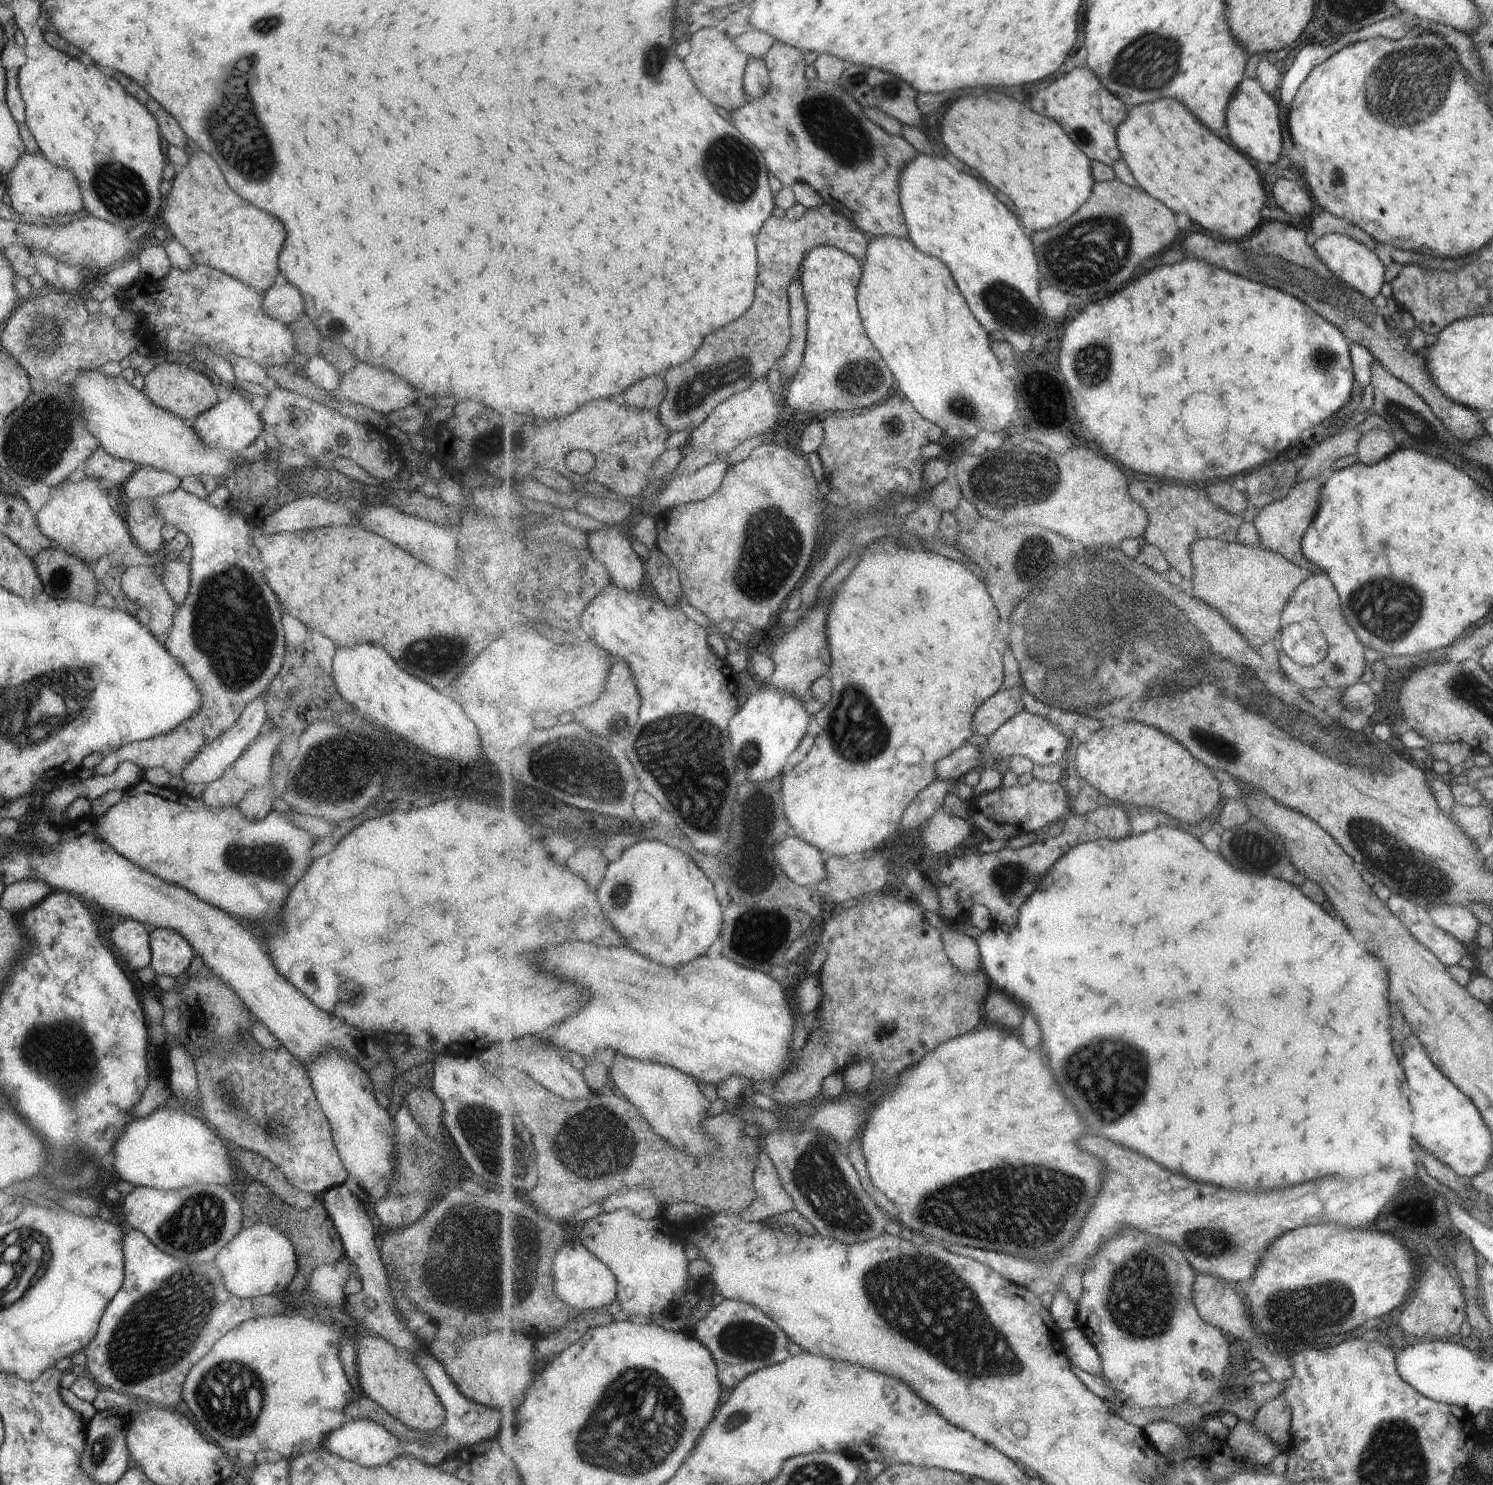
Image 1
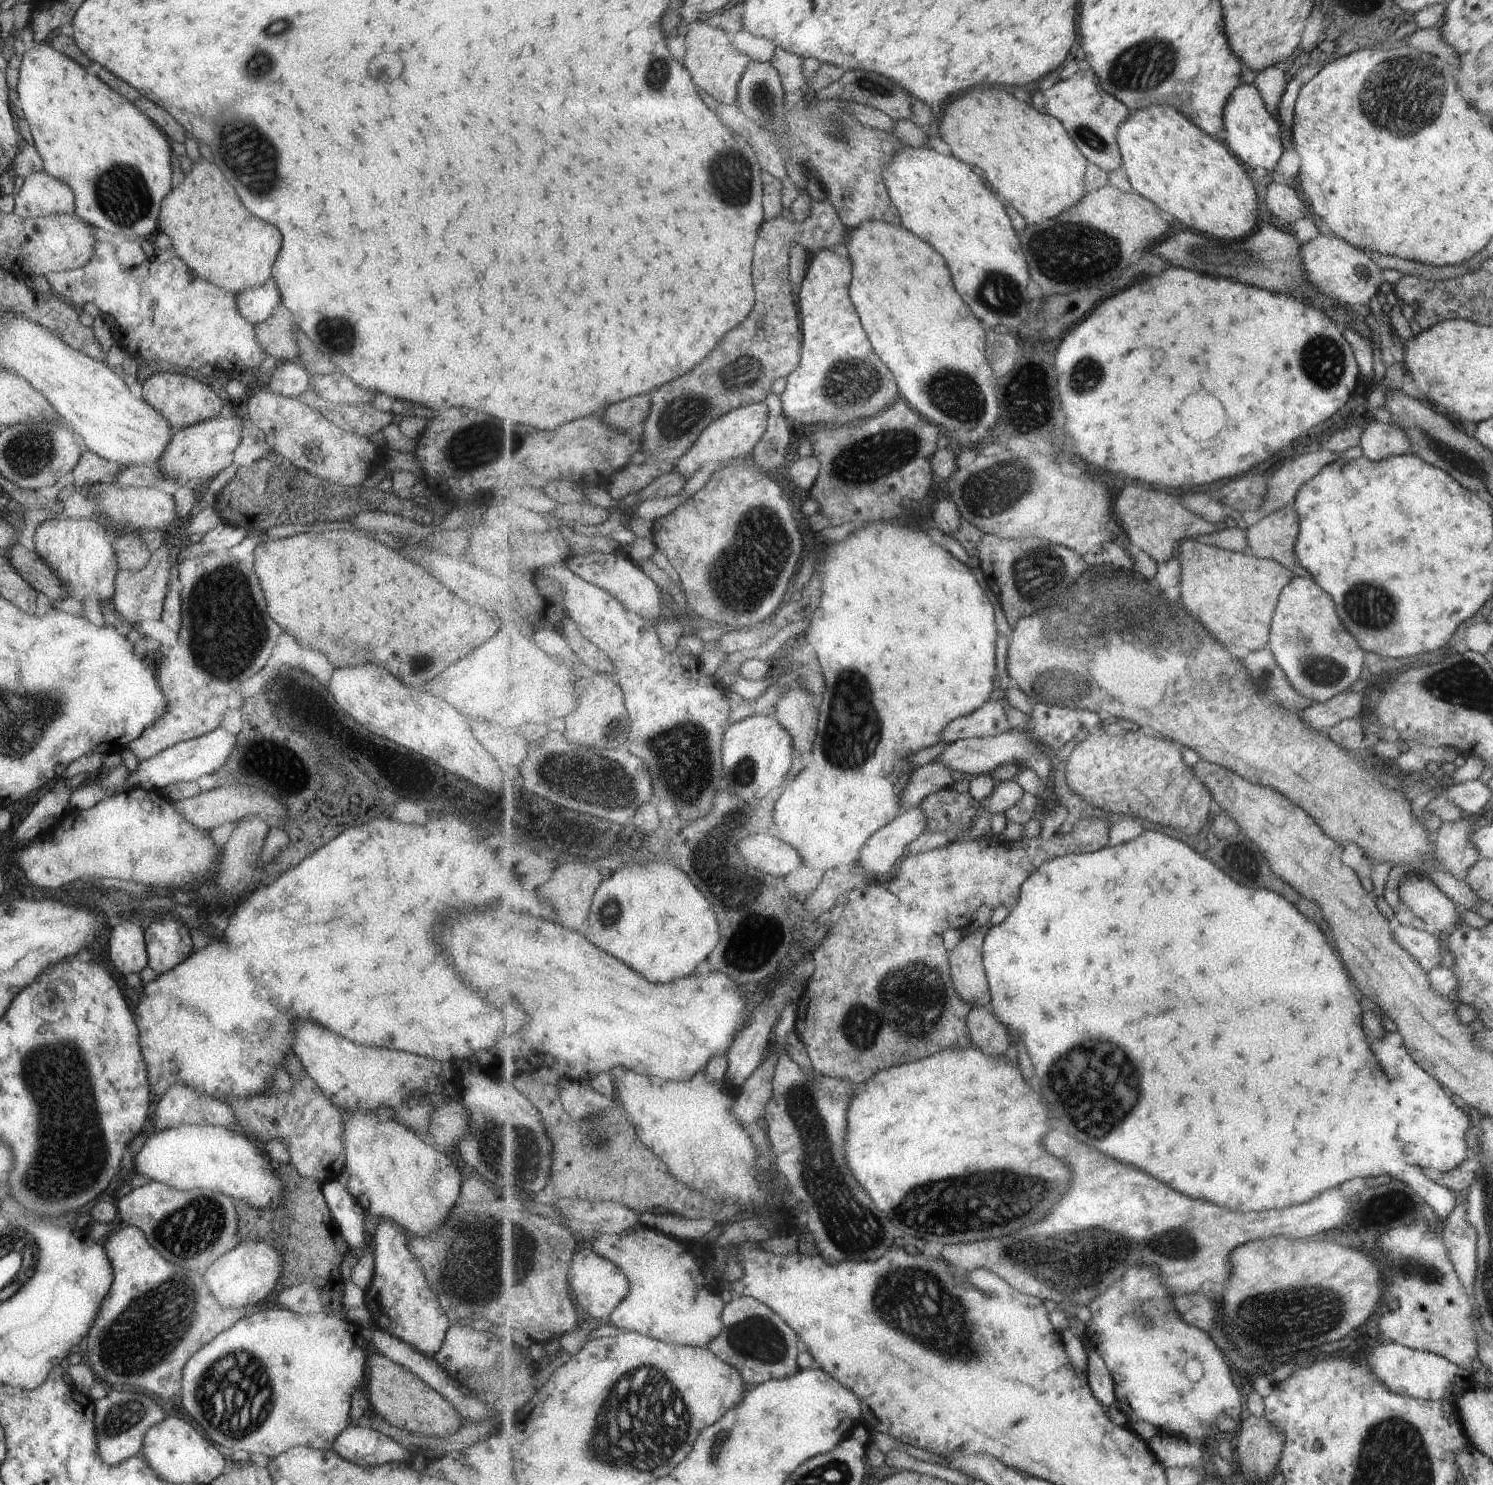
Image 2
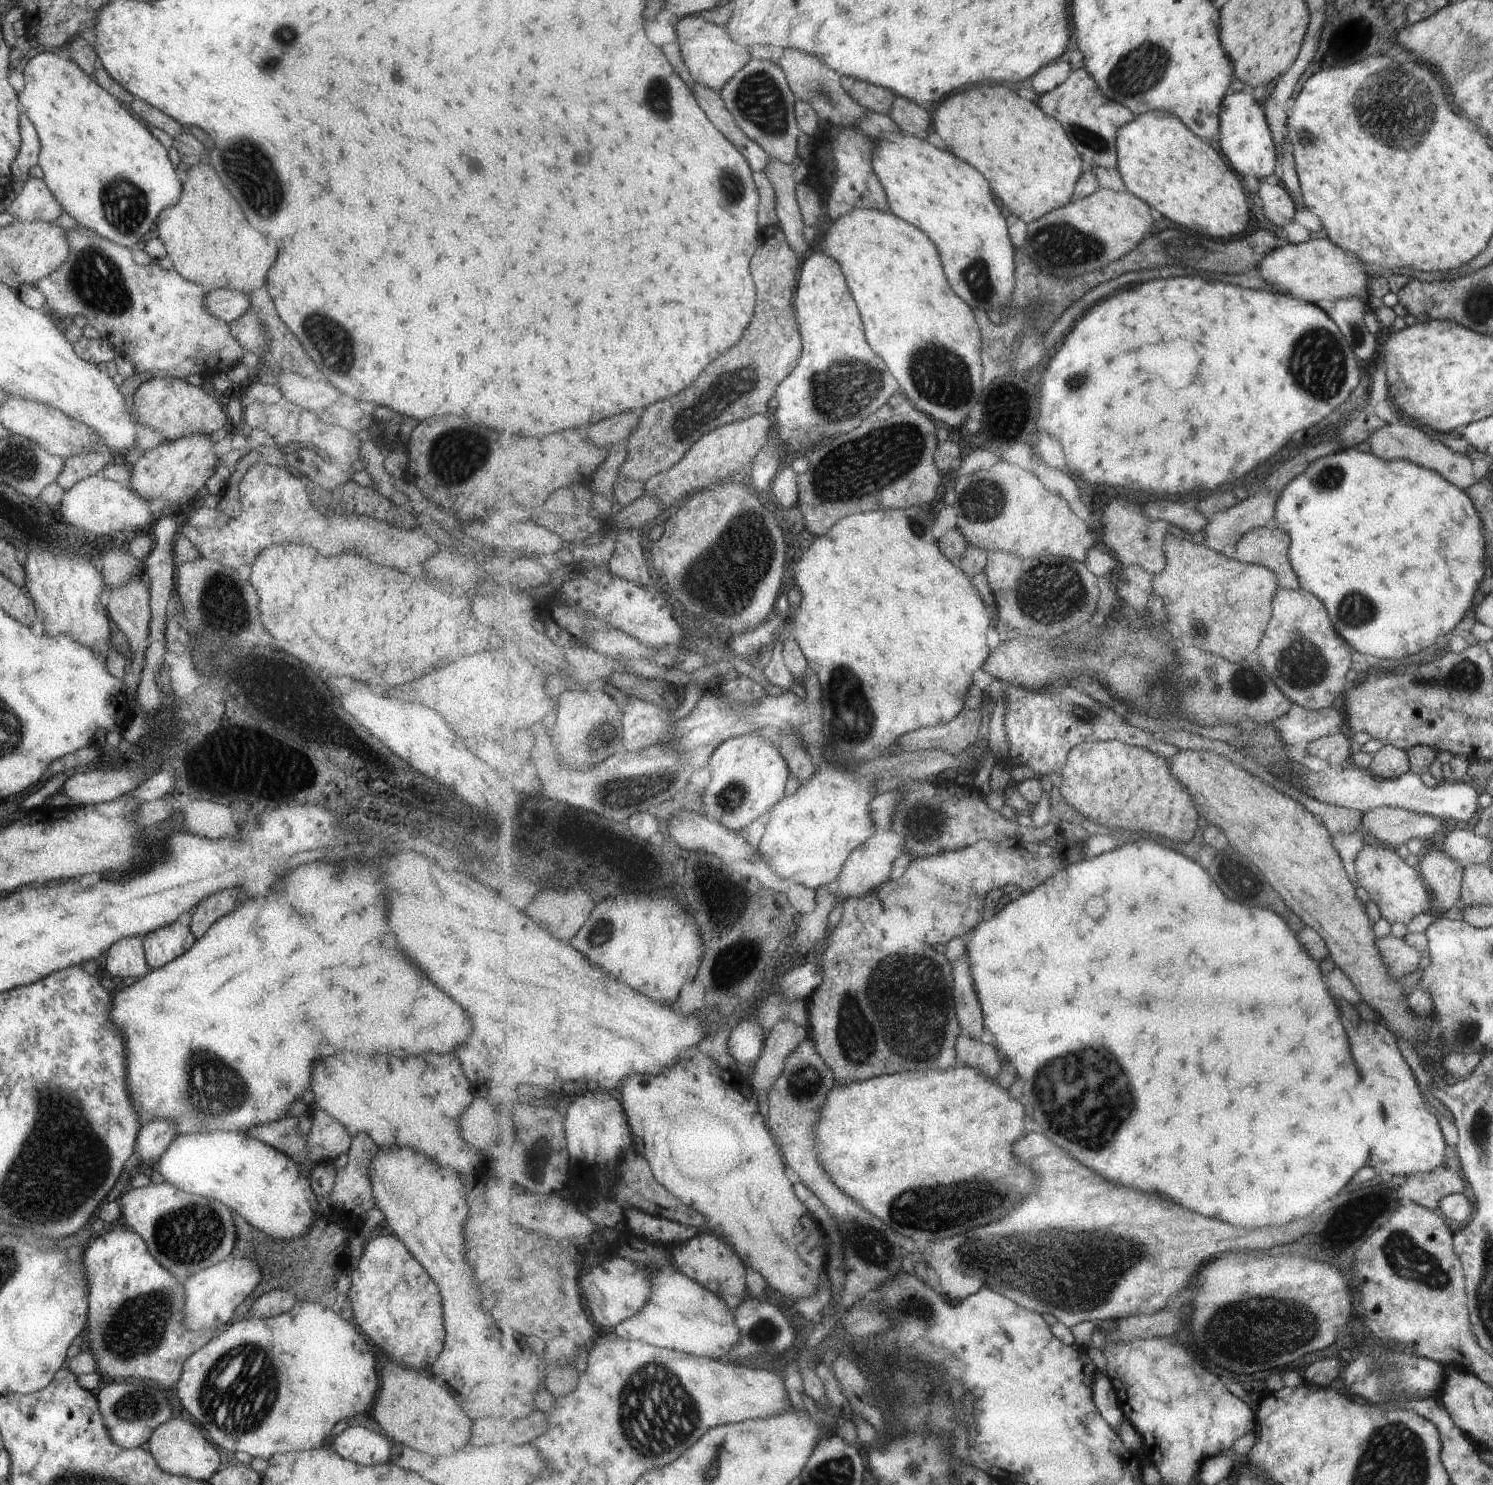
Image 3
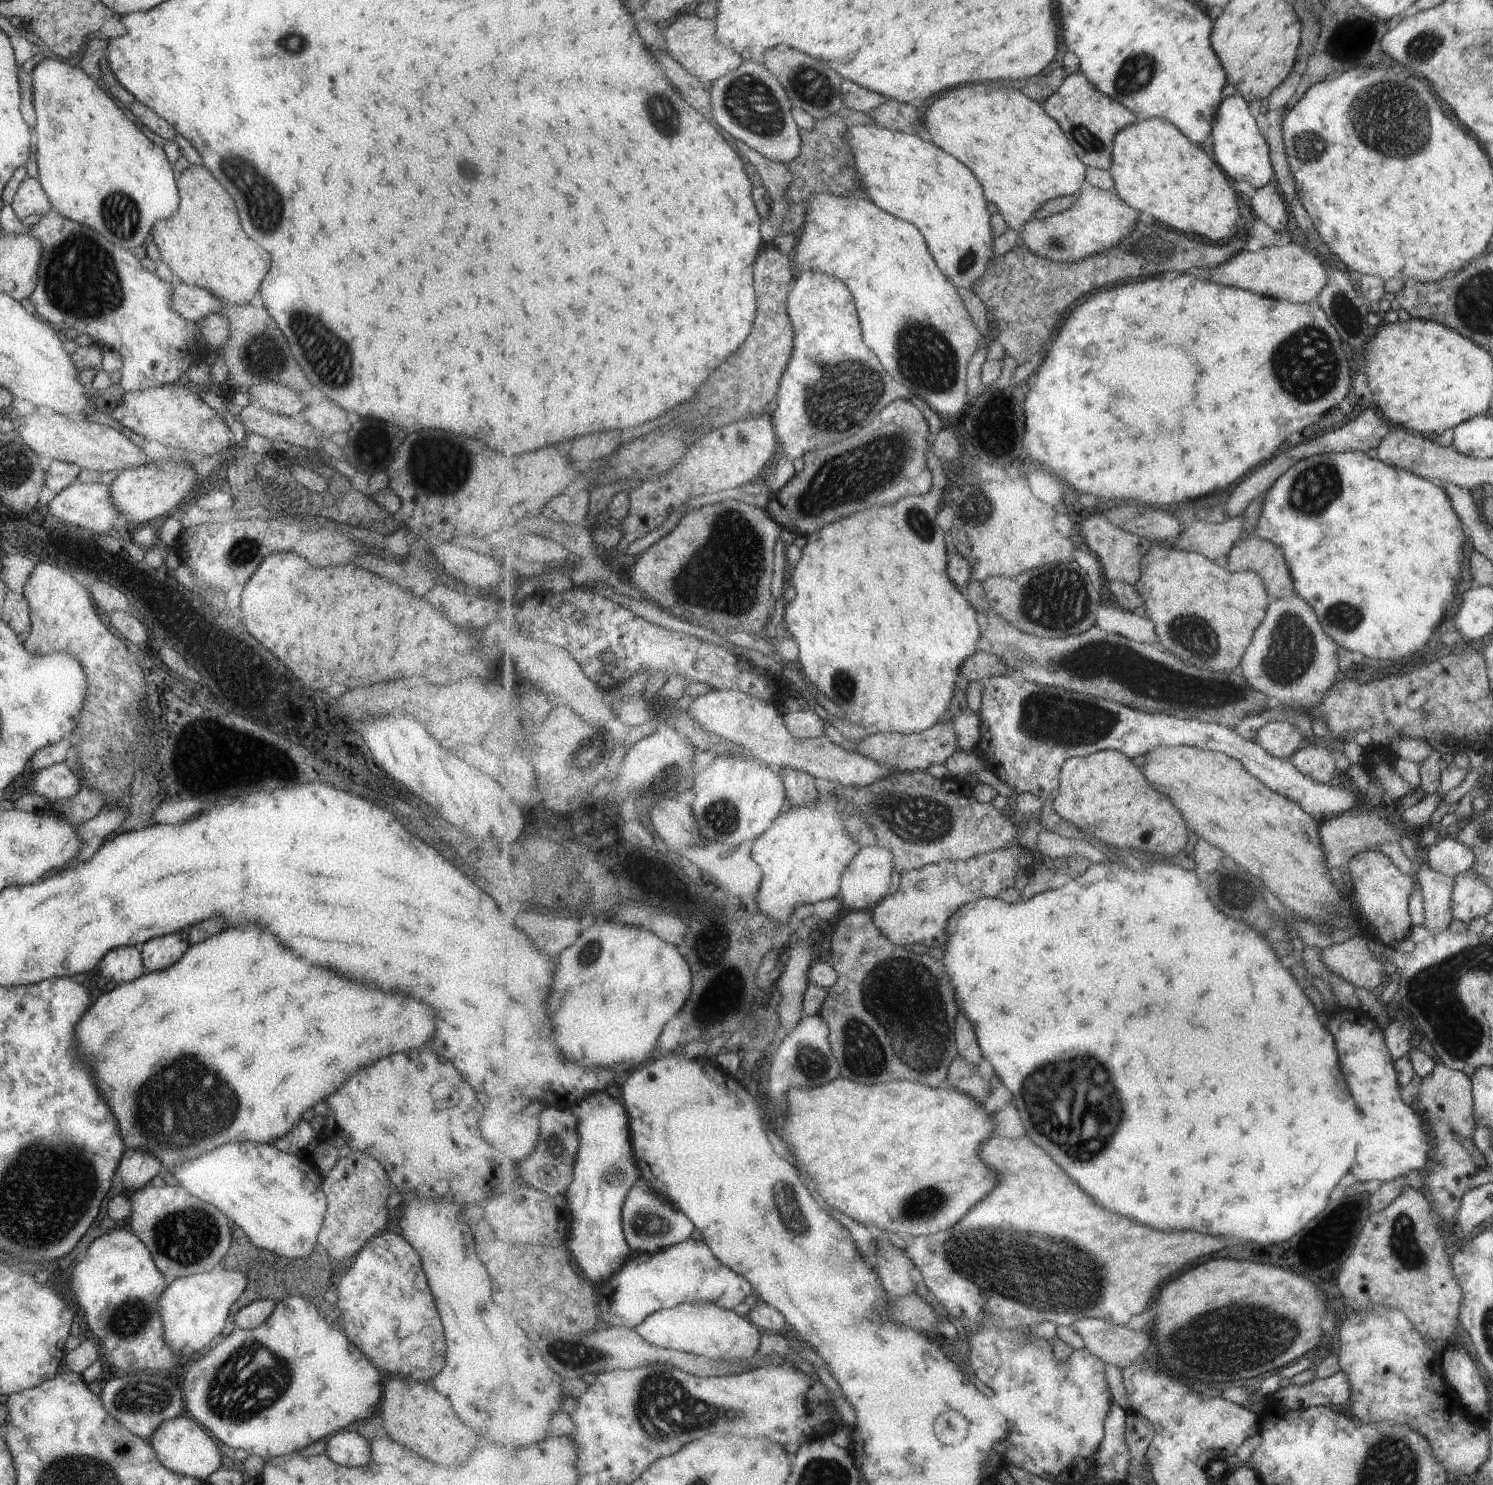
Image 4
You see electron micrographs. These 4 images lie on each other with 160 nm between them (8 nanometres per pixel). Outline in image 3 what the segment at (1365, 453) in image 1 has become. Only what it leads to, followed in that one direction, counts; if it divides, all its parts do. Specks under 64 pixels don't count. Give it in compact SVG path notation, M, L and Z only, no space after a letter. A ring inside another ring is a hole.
M1414 423L1385 424L1370 433L1366 440L1370 446L1370 454L1384 461L1402 460L1409 461L1421 468L1436 472L1443 480L1465 490L1476 482L1472 471L1471 459L1465 454L1454 452L1439 441L1429 439L1426 430Z

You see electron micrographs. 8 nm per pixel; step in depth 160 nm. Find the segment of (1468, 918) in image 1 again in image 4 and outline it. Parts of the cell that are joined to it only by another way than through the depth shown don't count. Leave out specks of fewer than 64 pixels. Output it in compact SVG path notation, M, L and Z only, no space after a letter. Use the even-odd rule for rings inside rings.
M1359 851L1355 853L1346 866L1350 890L1353 893L1353 904L1357 905L1360 920L1365 920L1367 936L1375 936L1390 949L1397 948L1396 944L1407 937L1410 916L1407 908L1407 895L1415 885L1413 878L1405 876L1395 865L1379 851Z

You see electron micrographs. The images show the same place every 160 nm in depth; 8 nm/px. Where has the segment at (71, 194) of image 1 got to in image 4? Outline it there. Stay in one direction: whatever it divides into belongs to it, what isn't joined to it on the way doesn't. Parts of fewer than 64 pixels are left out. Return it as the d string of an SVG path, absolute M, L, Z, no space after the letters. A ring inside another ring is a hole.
M25 176L18 184L10 207L19 219L31 214L43 216L52 207L36 178Z

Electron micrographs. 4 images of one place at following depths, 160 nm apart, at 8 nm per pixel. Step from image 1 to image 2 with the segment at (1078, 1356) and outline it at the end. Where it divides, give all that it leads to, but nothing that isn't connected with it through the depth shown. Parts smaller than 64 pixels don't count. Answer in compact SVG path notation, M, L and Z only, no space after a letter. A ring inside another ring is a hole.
M1095 1347L1087 1349L1088 1356L1088 1381L1092 1393L1097 1400L1108 1410L1111 1406L1118 1407L1116 1395L1116 1381L1113 1380L1112 1372L1109 1370L1105 1359L1096 1351Z

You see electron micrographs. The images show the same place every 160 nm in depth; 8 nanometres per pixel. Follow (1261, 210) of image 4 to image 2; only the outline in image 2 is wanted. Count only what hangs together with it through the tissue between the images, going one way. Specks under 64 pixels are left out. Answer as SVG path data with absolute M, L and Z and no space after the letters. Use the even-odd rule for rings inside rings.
M1271 182L1266 188L1266 206L1279 223L1291 227L1295 220L1309 215L1307 204L1297 198L1293 188Z

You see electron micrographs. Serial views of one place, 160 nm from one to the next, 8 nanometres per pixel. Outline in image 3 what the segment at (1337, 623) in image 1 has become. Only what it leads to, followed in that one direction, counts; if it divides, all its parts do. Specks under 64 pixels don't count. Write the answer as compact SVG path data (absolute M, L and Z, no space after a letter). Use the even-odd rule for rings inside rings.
M1277 590L1273 597L1273 604L1271 604L1271 612L1273 612L1273 616L1269 620L1269 626L1265 630L1265 638L1261 641L1261 648L1257 654L1260 665L1282 690L1282 693L1293 703L1312 711L1331 706L1335 696L1342 694L1343 688L1345 688L1343 686L1345 672L1351 666L1349 650L1347 650L1349 644L1331 628L1332 623L1329 622L1328 613L1321 606L1321 602L1303 590Z

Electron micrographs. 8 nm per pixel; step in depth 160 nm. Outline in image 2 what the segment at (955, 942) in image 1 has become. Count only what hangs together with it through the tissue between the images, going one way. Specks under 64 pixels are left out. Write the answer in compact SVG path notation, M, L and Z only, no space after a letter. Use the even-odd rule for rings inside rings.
M991 925L969 932L961 938L950 951L950 963L953 965L953 982L960 997L973 1005L973 1008L990 1008L992 994L984 967L984 940Z

